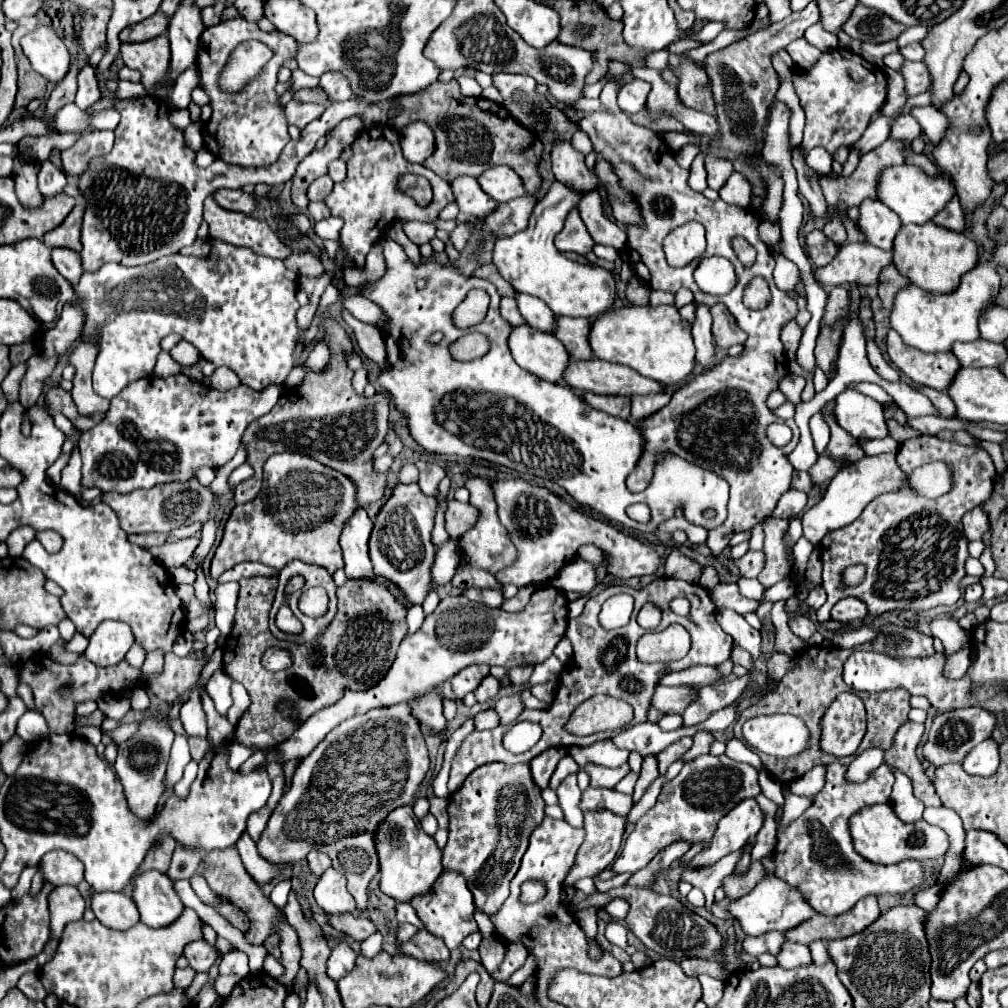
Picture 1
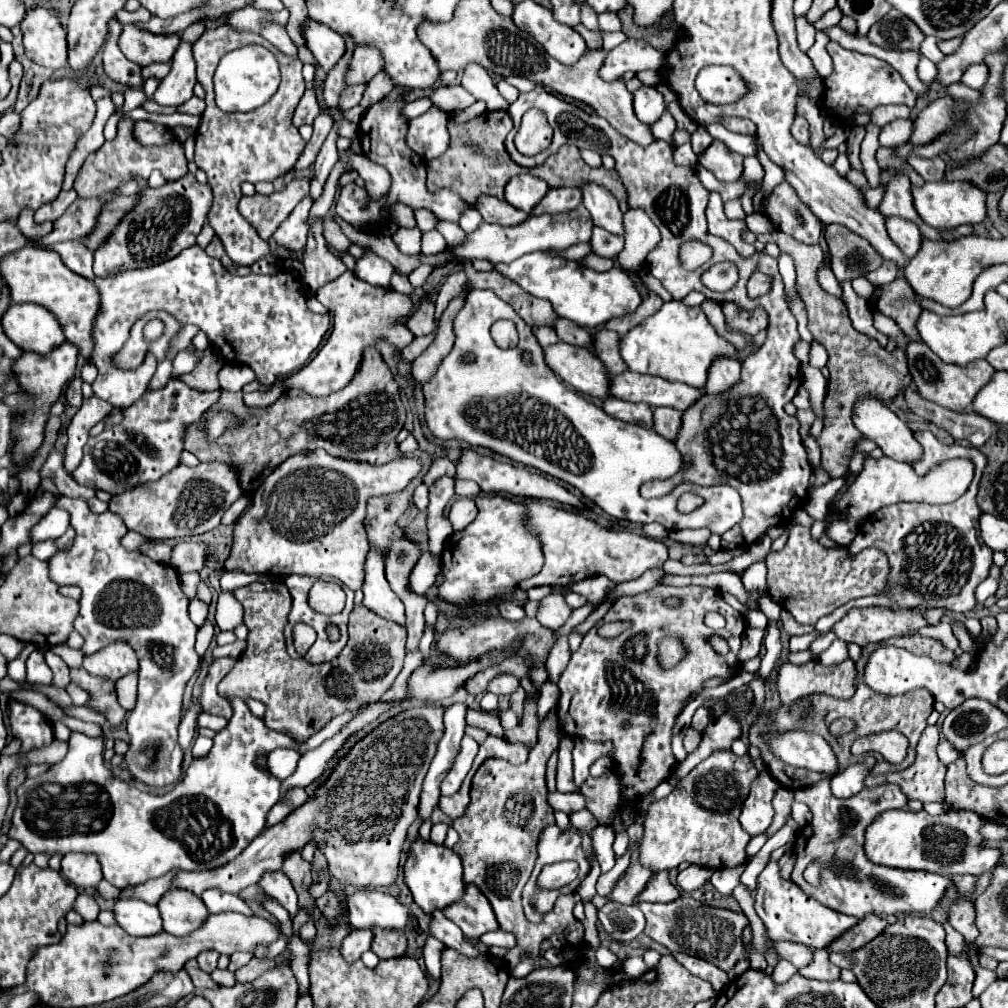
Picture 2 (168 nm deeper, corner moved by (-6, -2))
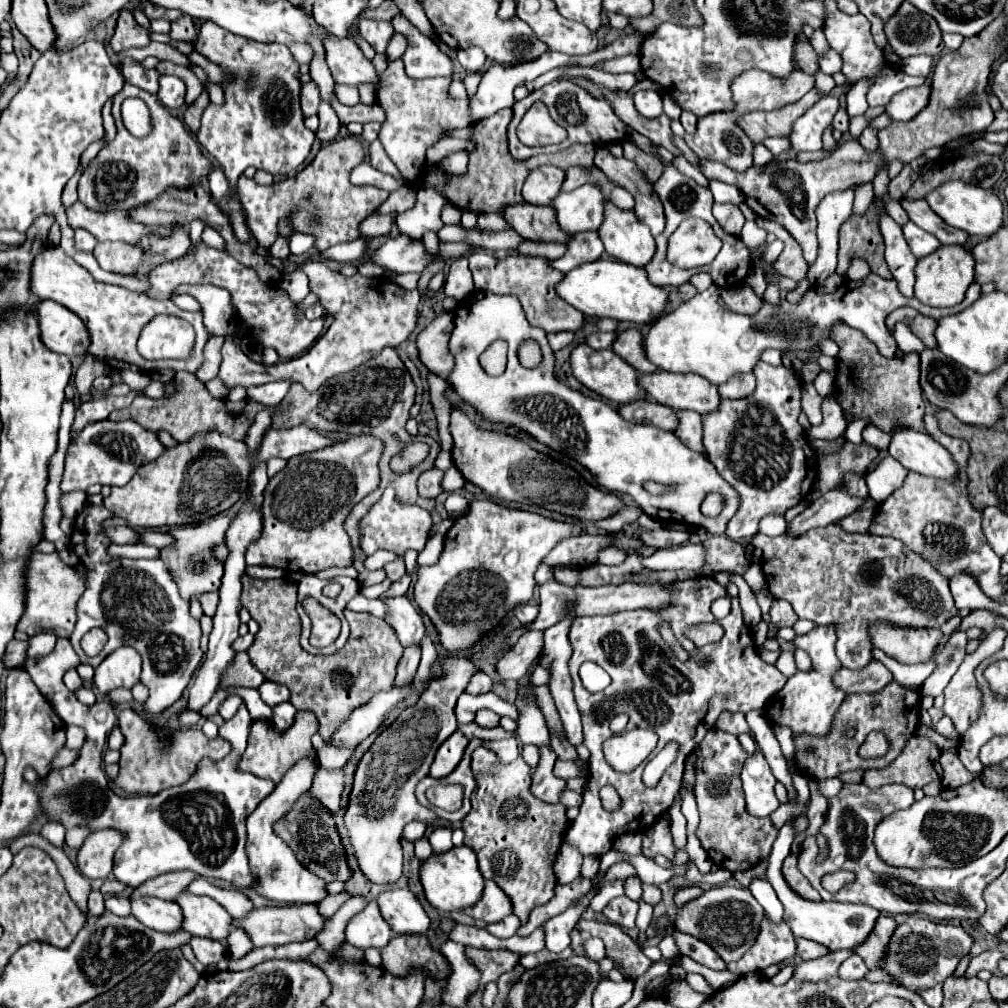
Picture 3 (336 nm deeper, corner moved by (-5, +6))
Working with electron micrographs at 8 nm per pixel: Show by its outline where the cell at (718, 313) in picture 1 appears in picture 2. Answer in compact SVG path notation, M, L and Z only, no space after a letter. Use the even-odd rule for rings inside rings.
M726 302L722 304L722 312L726 316L726 324L740 334L754 336L768 326L768 316L762 308L756 308L756 312L744 312L736 304Z

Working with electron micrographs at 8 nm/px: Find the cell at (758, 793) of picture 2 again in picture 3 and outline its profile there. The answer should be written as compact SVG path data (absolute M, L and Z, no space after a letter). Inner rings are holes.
M759 750L745 760L741 780L743 780L743 792L749 814L763 818L763 816L771 816L779 808L779 800L773 790L777 780L769 764L765 762L765 756Z

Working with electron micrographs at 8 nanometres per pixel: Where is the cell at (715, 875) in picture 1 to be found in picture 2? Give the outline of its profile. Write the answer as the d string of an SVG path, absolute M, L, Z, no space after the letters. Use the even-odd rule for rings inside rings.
M780 787L776 791L772 799L772 806L775 814L772 818L772 824L770 824L770 826L768 826L768 830L766 830L766 836L768 836L768 838L770 838L776 830L779 830L784 825L784 822L786 822L786 818L791 815L791 807L793 802L793 790Z

